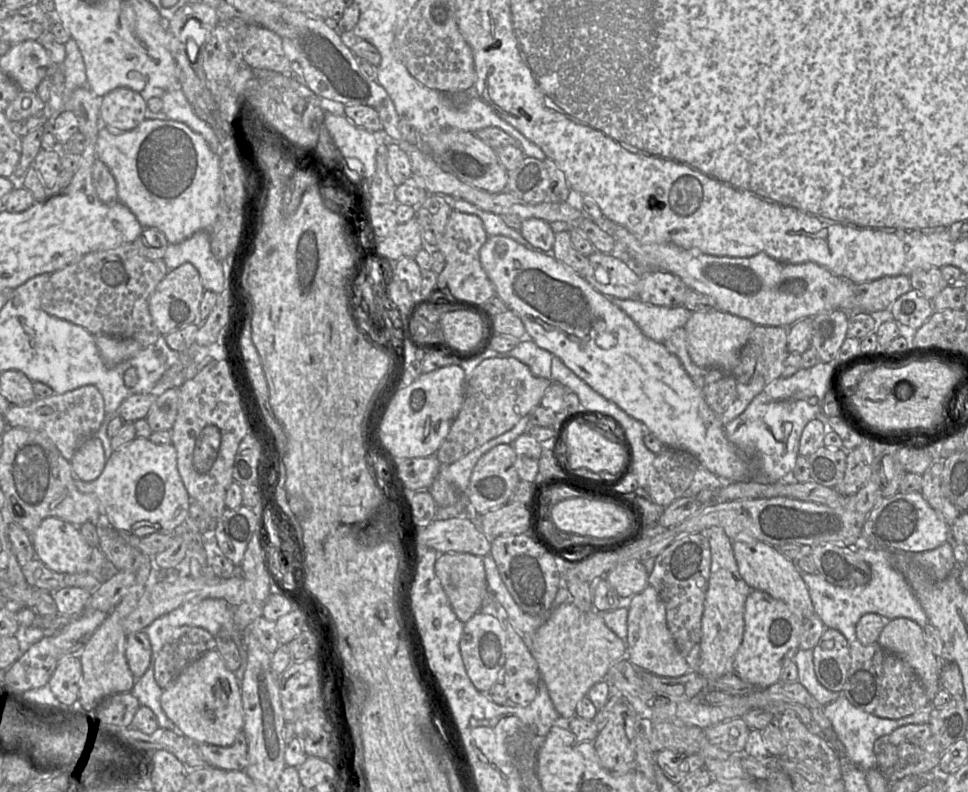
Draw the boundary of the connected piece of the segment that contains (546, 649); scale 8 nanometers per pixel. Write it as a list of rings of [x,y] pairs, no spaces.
[[[566,601],[554,608],[546,622],[536,631],[530,652],[557,713],[569,720],[576,715],[577,703],[587,695],[589,689],[605,680],[614,664],[626,659],[627,645],[606,626],[594,608],[583,612],[572,601]]]

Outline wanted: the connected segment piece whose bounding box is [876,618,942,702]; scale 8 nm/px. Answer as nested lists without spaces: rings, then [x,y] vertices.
[[[907,618],[890,620],[876,643],[882,649],[899,656],[916,672],[931,702],[941,688],[939,677],[942,660],[927,646],[922,627]]]

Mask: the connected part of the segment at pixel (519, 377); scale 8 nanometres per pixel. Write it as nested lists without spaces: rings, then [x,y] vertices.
[[[513,357],[490,358],[482,361],[466,376],[465,399],[449,433],[436,452],[441,465],[450,465],[487,441],[511,430],[536,407],[551,379],[533,375],[527,365]]]

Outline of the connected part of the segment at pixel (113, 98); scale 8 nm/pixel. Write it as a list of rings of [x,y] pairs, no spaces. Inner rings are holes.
[[[126,87],[116,88],[101,97],[99,111],[102,124],[106,126],[112,134],[120,134],[133,130],[145,119],[168,120],[162,113],[152,113],[147,108],[147,101],[144,100],[138,92]]]

